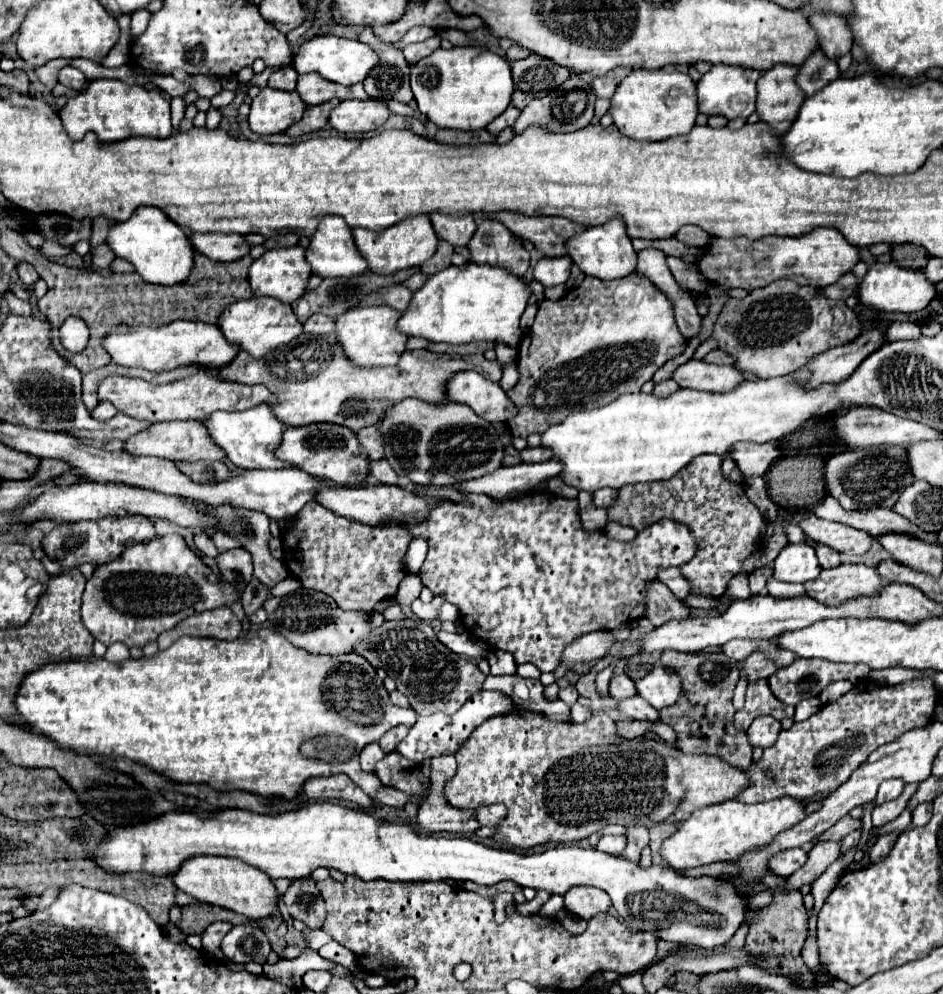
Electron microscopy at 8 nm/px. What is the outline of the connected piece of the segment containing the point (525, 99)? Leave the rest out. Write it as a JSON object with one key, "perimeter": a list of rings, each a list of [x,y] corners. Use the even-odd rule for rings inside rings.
{"perimeter":[[[527,56],[525,60],[511,62],[515,92],[511,104],[523,110],[533,98],[545,96],[547,92],[555,90],[569,78],[569,70],[557,66],[555,62],[541,58],[541,56]]]}

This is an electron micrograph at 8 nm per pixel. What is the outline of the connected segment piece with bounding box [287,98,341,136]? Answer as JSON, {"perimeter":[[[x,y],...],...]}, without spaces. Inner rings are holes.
{"perimeter":[[[329,100],[325,104],[319,104],[319,106],[307,106],[305,114],[303,114],[303,120],[293,124],[287,134],[289,136],[301,136],[301,134],[309,134],[309,132],[317,132],[321,128],[327,126],[329,122],[329,112],[339,104],[341,100]]]}

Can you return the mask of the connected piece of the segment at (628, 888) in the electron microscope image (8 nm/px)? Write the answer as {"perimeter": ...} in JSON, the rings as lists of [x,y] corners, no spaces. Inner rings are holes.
{"perimeter":[[[313,802],[297,812],[277,816],[255,814],[241,808],[223,808],[211,816],[175,810],[149,822],[109,830],[107,838],[89,858],[107,872],[171,876],[193,856],[233,856],[271,874],[269,878],[273,880],[307,878],[315,868],[335,868],[361,880],[389,882],[471,880],[479,886],[491,886],[511,880],[523,888],[547,890],[559,896],[575,886],[593,886],[611,896],[615,910],[633,930],[655,932],[659,940],[695,948],[727,944],[749,910],[747,900],[729,880],[713,876],[687,878],[663,864],[641,868],[623,856],[605,854],[595,848],[559,846],[541,854],[517,854],[463,836],[423,836],[401,818],[375,818],[367,812],[331,802]],[[719,916],[723,916],[723,920],[719,920]]]}

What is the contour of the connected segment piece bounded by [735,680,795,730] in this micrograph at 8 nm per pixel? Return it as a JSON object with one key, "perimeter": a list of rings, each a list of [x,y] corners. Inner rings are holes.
{"perimeter":[[[767,680],[749,682],[745,692],[745,706],[735,714],[735,726],[747,730],[755,718],[765,714],[773,716],[775,720],[783,720],[783,718],[793,718],[795,708],[777,700],[769,690]]]}

